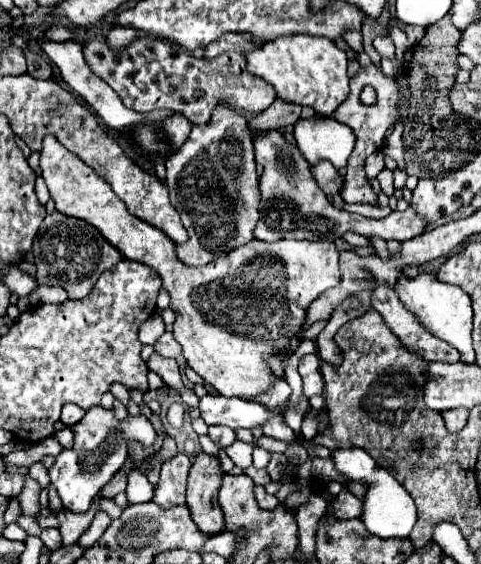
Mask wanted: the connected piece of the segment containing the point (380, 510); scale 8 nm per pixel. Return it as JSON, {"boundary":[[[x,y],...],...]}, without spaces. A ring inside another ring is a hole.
{"boundary":[[[361,448],[333,450],[333,460],[335,460],[335,468],[341,474],[349,476],[353,482],[361,482],[367,486],[367,496],[365,496],[365,504],[363,504],[363,516],[361,516],[367,530],[371,534],[377,534],[379,538],[409,536],[411,528],[417,522],[417,510],[415,510],[415,502],[407,494],[407,490],[399,482],[389,482],[393,476],[385,468],[377,466],[377,461],[369,454],[365,454],[365,450],[361,450]]]}

